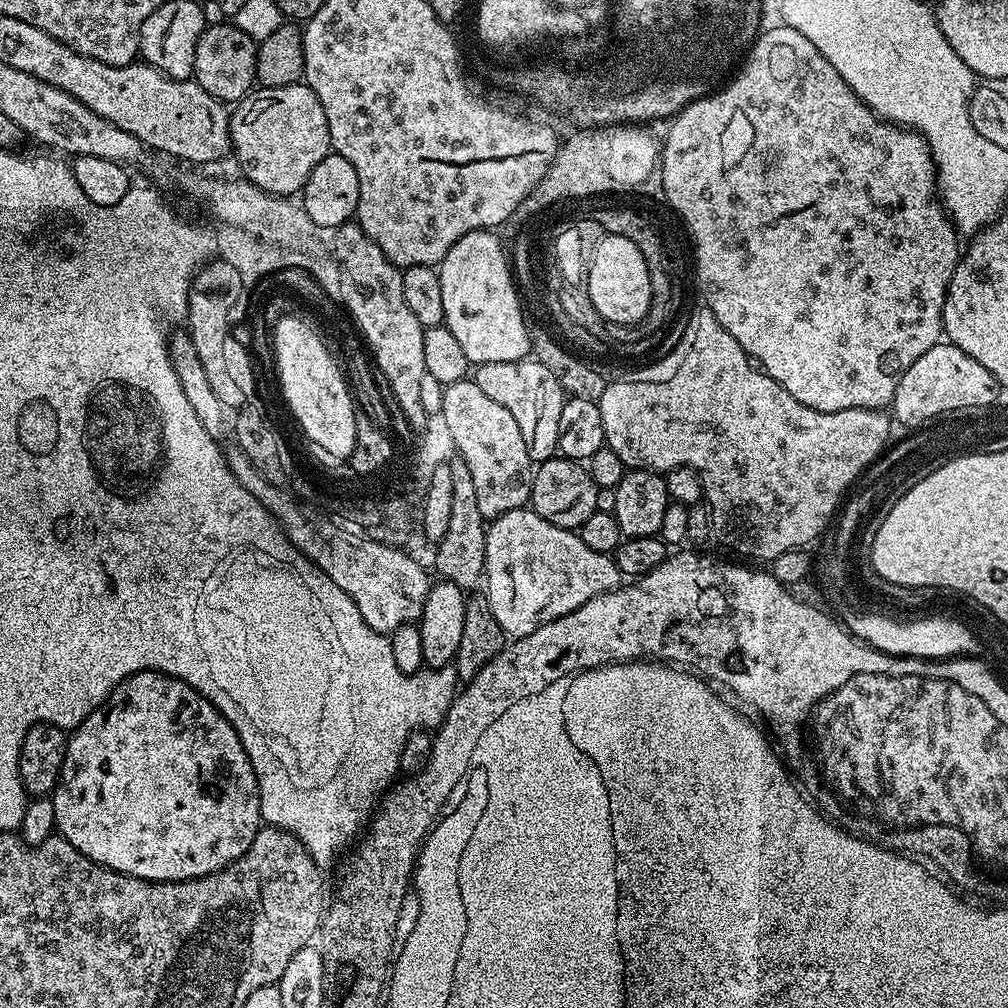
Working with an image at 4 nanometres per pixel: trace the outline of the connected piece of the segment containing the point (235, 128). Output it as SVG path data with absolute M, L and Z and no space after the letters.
M303 82L277 88L257 87L231 109L228 129L232 139L230 152L233 157L236 155L236 160L244 171L241 172L243 179L249 180L271 196L292 198L295 197L295 192L296 195L303 193L314 166L318 166L322 158L329 156L332 146L326 110L322 110L322 102L318 102L314 90L310 90Z

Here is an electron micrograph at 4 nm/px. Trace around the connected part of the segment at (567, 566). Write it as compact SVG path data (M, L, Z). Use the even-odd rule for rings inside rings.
M526 506L507 511L487 525L484 571L488 608L500 631L512 640L532 634L543 625L572 613L590 598L615 591L622 582L615 559L609 553L590 550L573 529L556 526Z

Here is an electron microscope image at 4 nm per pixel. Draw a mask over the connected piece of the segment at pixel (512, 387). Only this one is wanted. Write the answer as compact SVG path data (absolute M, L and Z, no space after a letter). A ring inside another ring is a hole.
M533 358L514 362L486 362L475 365L474 379L477 386L494 402L501 404L518 422L522 438L526 442L526 454L533 462L551 460L557 455L558 422L562 418L562 406L566 399L560 378Z

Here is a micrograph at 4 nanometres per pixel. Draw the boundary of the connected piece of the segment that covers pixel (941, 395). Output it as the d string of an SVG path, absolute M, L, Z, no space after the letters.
M947 342L935 344L930 350L926 350L926 354L922 354L922 358L918 358L918 362L914 362L914 366L910 366L910 370L906 370L906 374L902 374L902 382L898 382L898 390L894 394L890 408L904 408L904 406L928 406L924 408L930 410L934 415L940 416L943 412L950 410L962 410L963 408L987 408L997 403L998 397L994 395L994 374L990 374L990 370L986 370L986 366L982 366L979 362L974 362L974 358L970 358L970 354L966 354L962 350L958 350L958 346Z

